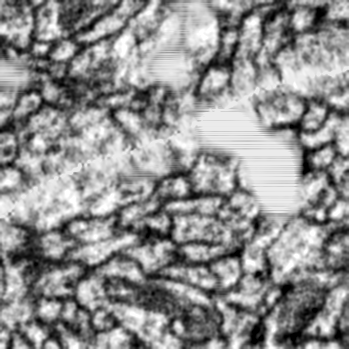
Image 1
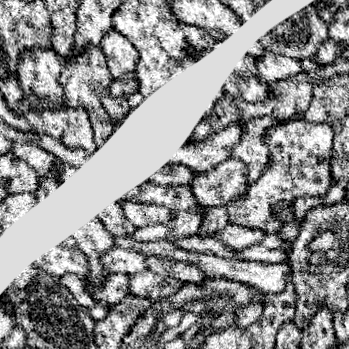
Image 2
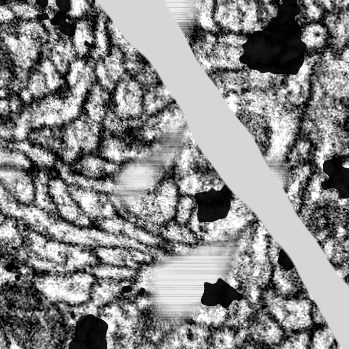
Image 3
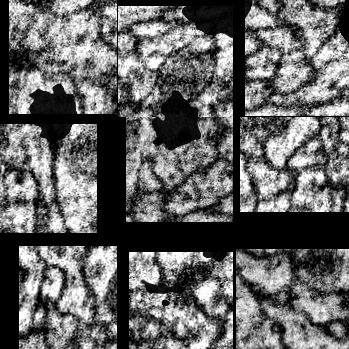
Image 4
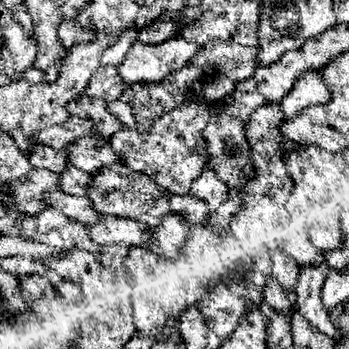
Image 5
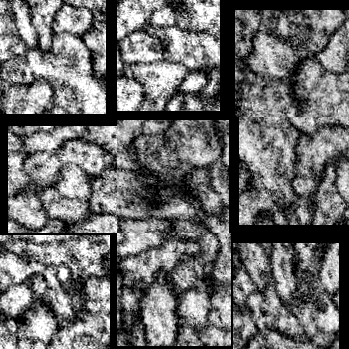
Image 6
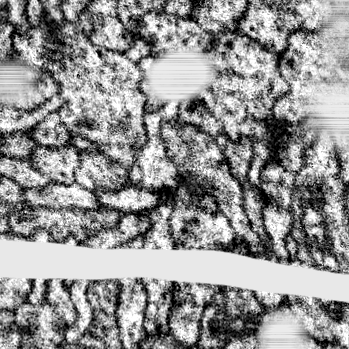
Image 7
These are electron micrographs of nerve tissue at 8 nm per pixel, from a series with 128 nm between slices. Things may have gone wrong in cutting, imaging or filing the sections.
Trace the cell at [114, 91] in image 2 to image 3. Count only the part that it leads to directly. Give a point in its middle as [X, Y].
[128, 94]

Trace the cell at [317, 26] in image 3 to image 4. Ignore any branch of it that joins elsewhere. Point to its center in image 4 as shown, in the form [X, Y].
[322, 309]

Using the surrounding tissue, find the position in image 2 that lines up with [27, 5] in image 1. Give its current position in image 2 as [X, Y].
[338, 18]

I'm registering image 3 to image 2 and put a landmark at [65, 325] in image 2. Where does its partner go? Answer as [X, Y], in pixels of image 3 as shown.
[35, 329]

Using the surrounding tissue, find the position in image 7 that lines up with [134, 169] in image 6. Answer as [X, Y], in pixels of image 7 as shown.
[138, 156]

